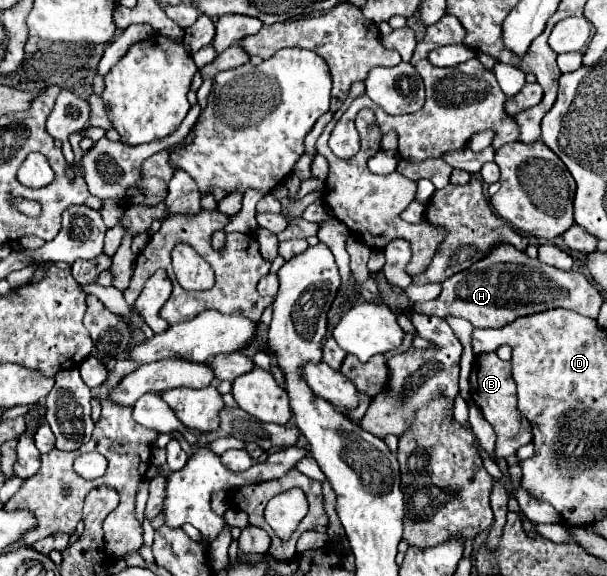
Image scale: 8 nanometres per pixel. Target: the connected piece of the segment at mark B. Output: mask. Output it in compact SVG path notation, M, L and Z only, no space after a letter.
M482 353L474 359L470 373L470 395L480 407L484 419L494 427L496 433L496 459L516 455L516 451L532 441L532 425L522 413L518 413L516 401L516 383L512 379L512 365L498 359L496 353Z

